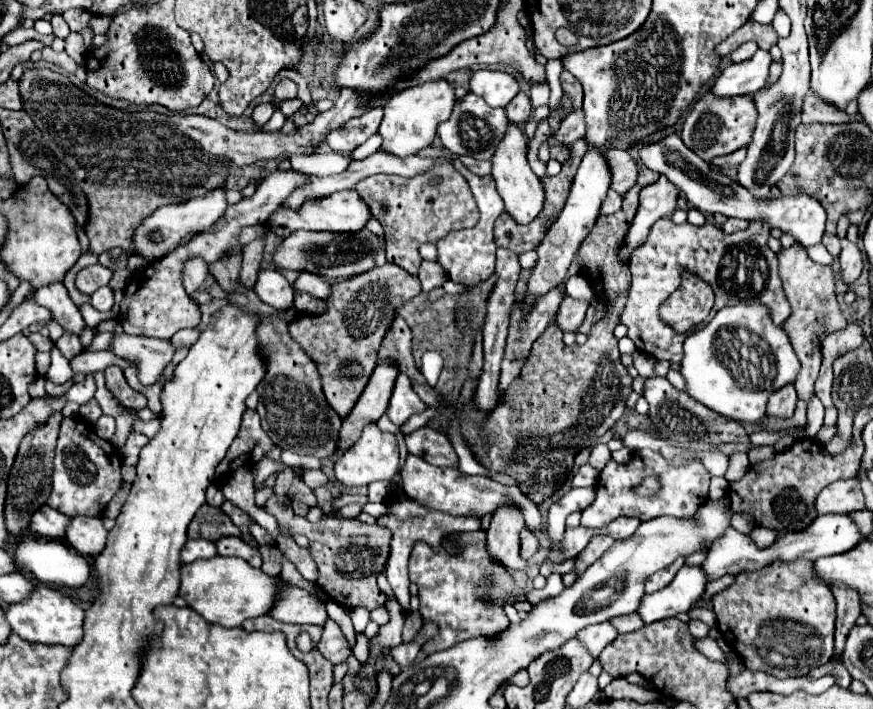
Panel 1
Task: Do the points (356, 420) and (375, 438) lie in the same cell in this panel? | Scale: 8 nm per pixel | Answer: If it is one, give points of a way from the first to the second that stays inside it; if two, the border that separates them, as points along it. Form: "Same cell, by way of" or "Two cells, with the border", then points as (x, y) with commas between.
Two cells, with the border (332, 461), (337, 460), (342, 452), (345, 452), (357, 442), (363, 429), (369, 423), (377, 422)

